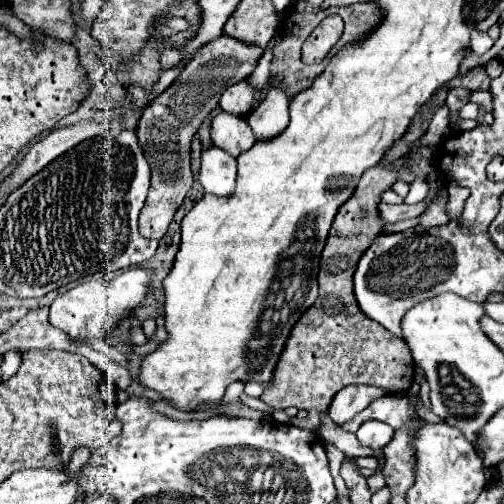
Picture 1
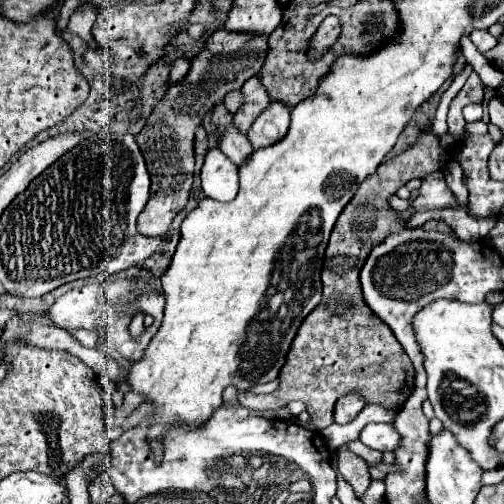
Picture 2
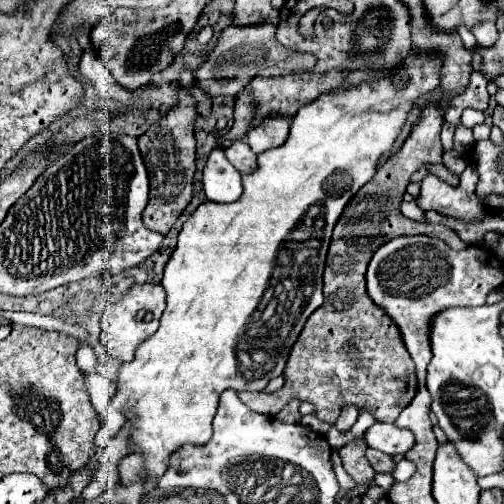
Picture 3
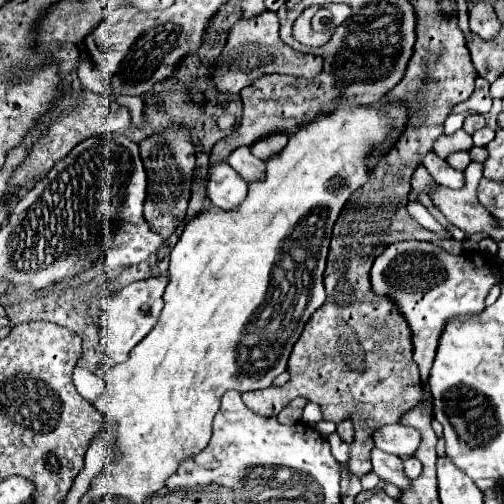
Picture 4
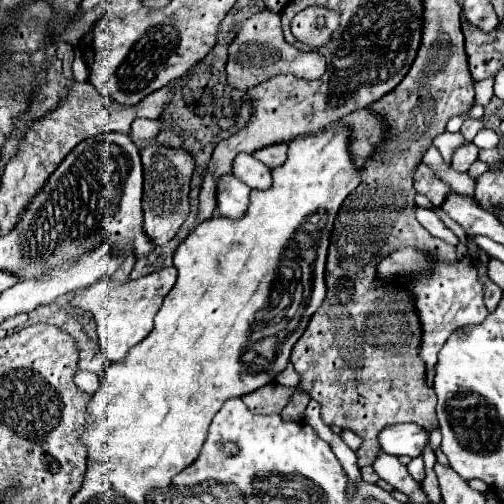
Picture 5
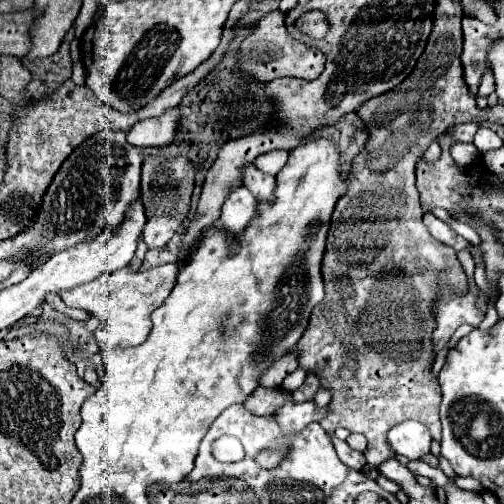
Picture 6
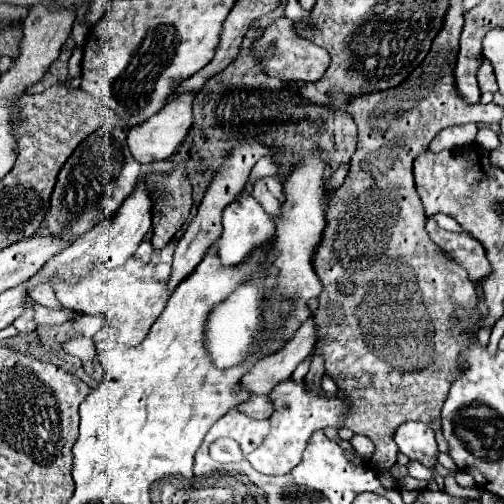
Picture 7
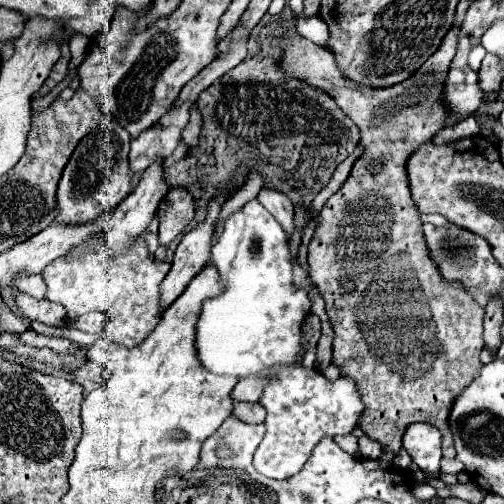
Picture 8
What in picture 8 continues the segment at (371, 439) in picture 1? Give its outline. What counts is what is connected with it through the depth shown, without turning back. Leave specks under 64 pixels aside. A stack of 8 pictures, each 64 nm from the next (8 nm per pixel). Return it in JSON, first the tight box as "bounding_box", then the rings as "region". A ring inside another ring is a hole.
{"bounding_box":[404,424,442,472],"region":[[[410,424],[404,432],[404,448],[418,464],[418,468],[428,472],[438,472],[442,458],[442,436],[432,424]]]}

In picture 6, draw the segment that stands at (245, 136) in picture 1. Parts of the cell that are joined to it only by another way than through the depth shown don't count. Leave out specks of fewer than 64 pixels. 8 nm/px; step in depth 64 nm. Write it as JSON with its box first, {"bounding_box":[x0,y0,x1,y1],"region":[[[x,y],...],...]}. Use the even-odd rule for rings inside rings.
{"bounding_box":[244,164,276,202],"region":[[[248,164],[244,168],[244,186],[254,194],[254,198],[272,202],[274,200],[274,188],[276,188],[274,184],[276,184],[276,178],[260,172],[254,164]]]}

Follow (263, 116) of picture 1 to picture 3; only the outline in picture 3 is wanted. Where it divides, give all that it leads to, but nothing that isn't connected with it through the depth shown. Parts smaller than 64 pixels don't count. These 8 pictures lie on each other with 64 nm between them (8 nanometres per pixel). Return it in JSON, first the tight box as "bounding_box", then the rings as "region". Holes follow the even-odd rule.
{"bounding_box":[248,116,290,154],"region":[[[282,116],[268,118],[248,132],[248,144],[254,154],[266,152],[270,148],[284,144],[284,140],[288,138],[288,130],[290,130],[290,120]]]}

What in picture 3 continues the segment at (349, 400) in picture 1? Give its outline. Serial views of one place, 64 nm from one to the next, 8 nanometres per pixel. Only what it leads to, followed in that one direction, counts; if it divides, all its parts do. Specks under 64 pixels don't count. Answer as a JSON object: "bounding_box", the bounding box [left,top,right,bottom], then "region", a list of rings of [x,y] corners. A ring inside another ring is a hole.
{"bounding_box":[334,406,358,432],"region":[[[348,406],[342,410],[338,422],[334,424],[338,428],[338,432],[348,432],[348,428],[352,428],[352,424],[356,422],[356,416],[358,416],[358,408],[356,406]]]}

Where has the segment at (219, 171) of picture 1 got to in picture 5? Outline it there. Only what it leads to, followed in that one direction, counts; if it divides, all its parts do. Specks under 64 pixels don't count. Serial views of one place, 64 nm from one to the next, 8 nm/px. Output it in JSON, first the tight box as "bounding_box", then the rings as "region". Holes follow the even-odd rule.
{"bounding_box":[216,174,250,218],"region":[[[234,174],[222,176],[218,182],[218,210],[216,214],[222,218],[238,218],[244,216],[250,204],[250,190],[244,182],[240,182]]]}

